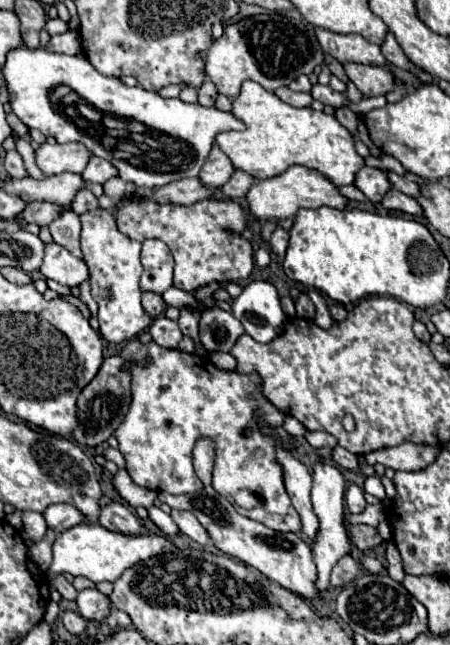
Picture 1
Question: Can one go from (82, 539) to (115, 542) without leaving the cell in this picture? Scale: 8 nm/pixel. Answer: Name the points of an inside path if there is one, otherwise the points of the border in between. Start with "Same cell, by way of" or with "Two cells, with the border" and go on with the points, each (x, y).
Same cell, by way of (99, 534)

